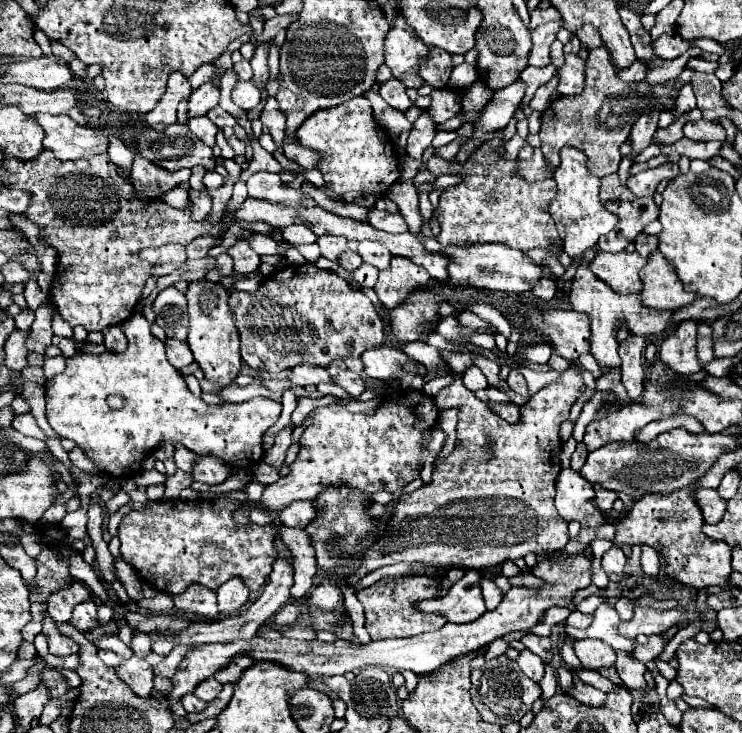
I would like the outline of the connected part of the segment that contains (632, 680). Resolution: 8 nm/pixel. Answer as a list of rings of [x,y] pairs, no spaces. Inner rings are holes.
[[[616,651],[616,657],[618,657],[616,659],[616,669],[618,669],[618,675],[624,681],[624,685],[630,691],[646,689],[646,681],[644,681],[646,667],[644,667],[644,663],[634,659],[630,651]]]

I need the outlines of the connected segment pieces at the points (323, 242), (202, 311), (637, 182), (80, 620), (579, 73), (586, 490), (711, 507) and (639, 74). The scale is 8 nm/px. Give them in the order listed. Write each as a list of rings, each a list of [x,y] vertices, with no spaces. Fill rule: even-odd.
[[[324,235],[324,237],[318,237],[318,245],[320,245],[322,257],[326,257],[330,261],[338,261],[338,255],[348,247],[348,239]]]
[[[196,281],[190,283],[186,291],[188,299],[188,345],[194,353],[194,361],[204,371],[204,377],[216,383],[218,387],[228,387],[240,373],[242,357],[240,357],[240,337],[234,327],[234,317],[228,309],[228,291],[218,283]]]
[[[664,163],[660,167],[654,167],[654,169],[648,169],[648,171],[642,171],[638,175],[632,175],[628,181],[626,181],[626,187],[636,195],[636,197],[652,197],[656,193],[656,187],[660,185],[662,179],[670,179],[674,177],[674,171],[672,171],[672,163]]]
[[[86,601],[86,603],[76,605],[72,619],[70,619],[70,625],[76,627],[80,633],[90,633],[90,631],[98,629],[100,623],[98,623],[98,613],[96,613],[96,603]]]
[[[564,55],[564,65],[558,69],[556,91],[560,95],[580,95],[584,89],[584,61],[578,55]]]
[[[571,468],[562,469],[556,480],[556,509],[566,521],[580,521],[582,527],[604,523],[602,511],[594,505],[593,485]]]
[[[702,487],[702,489],[696,491],[694,499],[696,499],[696,503],[698,503],[706,523],[714,525],[724,515],[724,511],[726,511],[726,501],[714,489],[704,489]]]
[[[636,61],[630,69],[626,71],[618,71],[620,79],[624,79],[626,83],[632,83],[632,81],[642,81],[646,77],[646,65],[642,61]]]

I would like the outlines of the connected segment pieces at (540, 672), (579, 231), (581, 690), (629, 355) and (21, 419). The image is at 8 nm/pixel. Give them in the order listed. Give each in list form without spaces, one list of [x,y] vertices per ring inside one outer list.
[[[528,649],[520,651],[520,655],[516,657],[516,663],[522,669],[522,673],[528,675],[532,681],[540,681],[544,677],[544,661],[538,655],[530,653]]]
[[[574,147],[560,149],[560,165],[554,173],[554,181],[556,181],[556,197],[548,205],[548,211],[550,211],[552,219],[556,221],[556,229],[564,243],[564,251],[572,259],[576,259],[584,251],[594,249],[598,239],[602,235],[608,235],[616,227],[618,219],[614,215],[610,215],[604,209],[604,205],[600,203],[600,197],[598,197],[600,179],[588,171],[586,155],[582,151],[574,149]]]
[[[572,673],[572,677],[574,677],[574,685],[572,685],[572,689],[568,691],[570,697],[574,697],[574,699],[578,699],[578,701],[582,701],[582,703],[588,703],[588,705],[592,705],[592,707],[600,707],[600,705],[606,701],[606,693],[598,691],[596,687],[590,687],[590,685],[582,683],[582,681],[576,677],[576,673]]]
[[[630,335],[624,343],[620,343],[620,359],[622,359],[622,385],[628,391],[628,397],[636,401],[644,387],[644,365],[642,365],[642,351],[646,347],[646,339],[638,335]]]
[[[30,413],[28,415],[16,415],[14,421],[12,421],[12,427],[16,431],[20,431],[22,435],[28,435],[28,437],[34,437],[34,439],[42,439],[42,441],[46,439],[42,429],[38,427],[36,419]]]

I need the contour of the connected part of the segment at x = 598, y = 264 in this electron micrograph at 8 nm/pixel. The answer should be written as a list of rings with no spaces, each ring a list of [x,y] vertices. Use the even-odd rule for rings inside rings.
[[[636,251],[634,253],[598,253],[594,261],[588,265],[590,271],[604,283],[608,283],[616,293],[640,293],[642,281],[638,271],[646,265]]]

